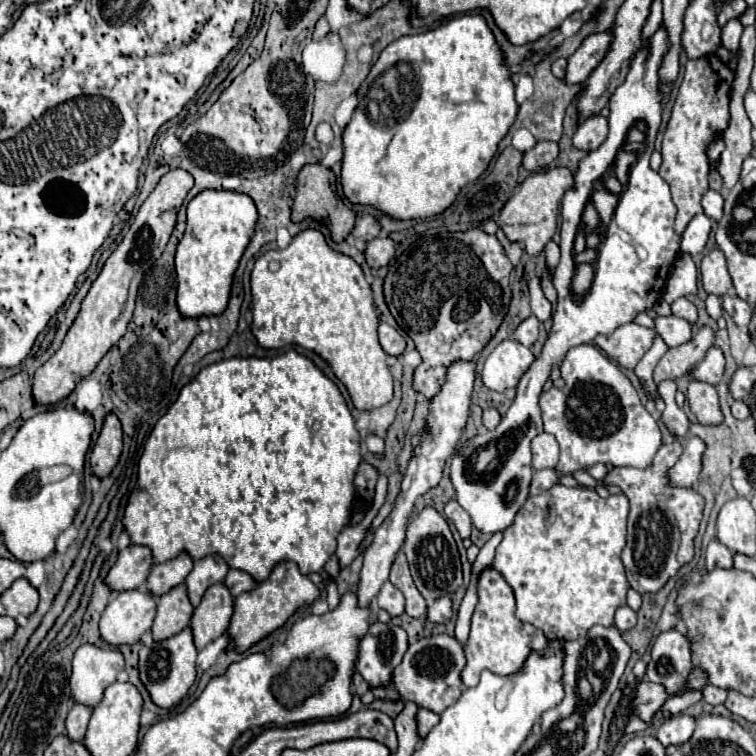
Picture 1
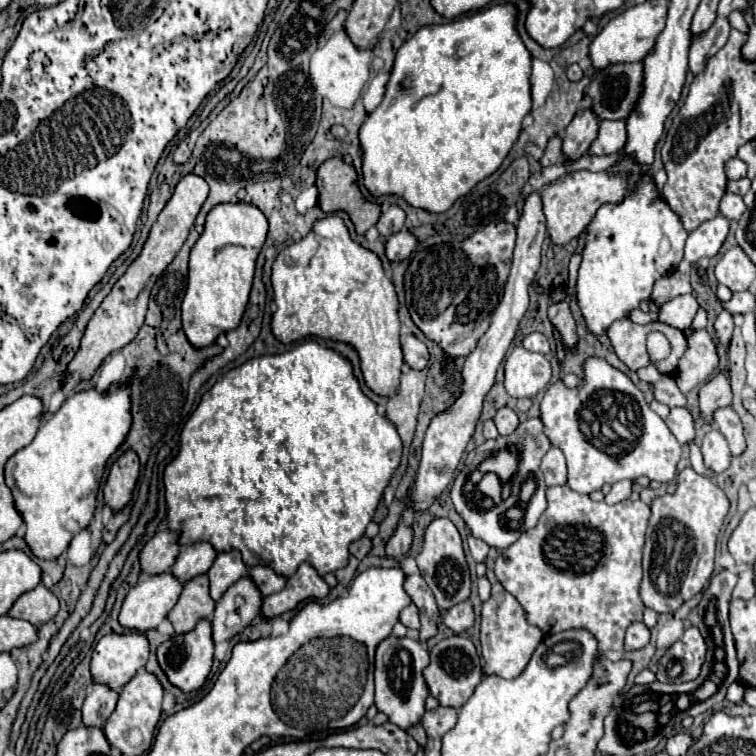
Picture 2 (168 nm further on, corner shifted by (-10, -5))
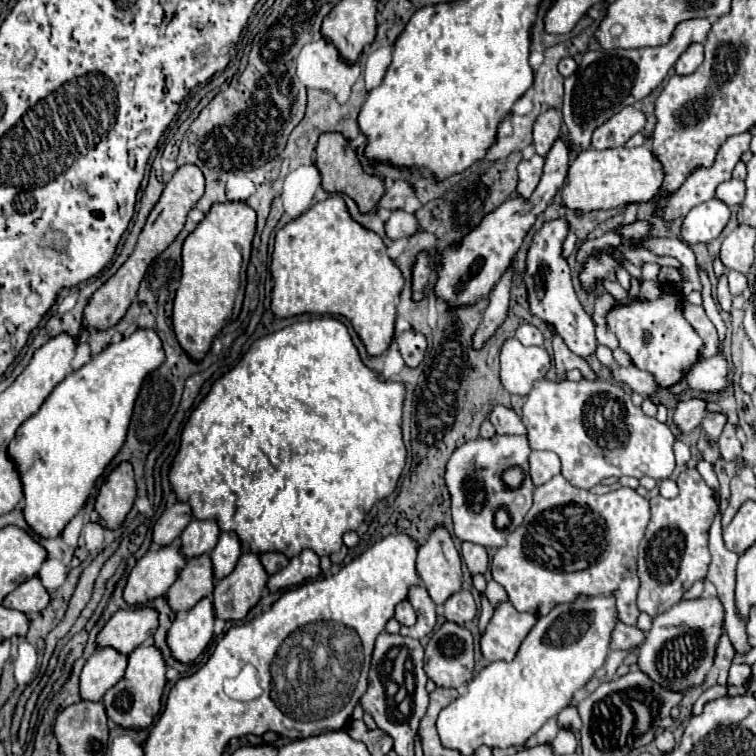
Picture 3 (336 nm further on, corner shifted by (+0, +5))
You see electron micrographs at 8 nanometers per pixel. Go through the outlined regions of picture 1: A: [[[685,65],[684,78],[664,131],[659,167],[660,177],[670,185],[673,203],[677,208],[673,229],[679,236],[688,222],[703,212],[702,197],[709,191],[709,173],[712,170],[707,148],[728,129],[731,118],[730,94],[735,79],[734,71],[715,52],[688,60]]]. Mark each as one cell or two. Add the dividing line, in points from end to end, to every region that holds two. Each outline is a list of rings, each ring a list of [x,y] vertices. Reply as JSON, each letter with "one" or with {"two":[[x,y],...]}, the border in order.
{"A":"one"}

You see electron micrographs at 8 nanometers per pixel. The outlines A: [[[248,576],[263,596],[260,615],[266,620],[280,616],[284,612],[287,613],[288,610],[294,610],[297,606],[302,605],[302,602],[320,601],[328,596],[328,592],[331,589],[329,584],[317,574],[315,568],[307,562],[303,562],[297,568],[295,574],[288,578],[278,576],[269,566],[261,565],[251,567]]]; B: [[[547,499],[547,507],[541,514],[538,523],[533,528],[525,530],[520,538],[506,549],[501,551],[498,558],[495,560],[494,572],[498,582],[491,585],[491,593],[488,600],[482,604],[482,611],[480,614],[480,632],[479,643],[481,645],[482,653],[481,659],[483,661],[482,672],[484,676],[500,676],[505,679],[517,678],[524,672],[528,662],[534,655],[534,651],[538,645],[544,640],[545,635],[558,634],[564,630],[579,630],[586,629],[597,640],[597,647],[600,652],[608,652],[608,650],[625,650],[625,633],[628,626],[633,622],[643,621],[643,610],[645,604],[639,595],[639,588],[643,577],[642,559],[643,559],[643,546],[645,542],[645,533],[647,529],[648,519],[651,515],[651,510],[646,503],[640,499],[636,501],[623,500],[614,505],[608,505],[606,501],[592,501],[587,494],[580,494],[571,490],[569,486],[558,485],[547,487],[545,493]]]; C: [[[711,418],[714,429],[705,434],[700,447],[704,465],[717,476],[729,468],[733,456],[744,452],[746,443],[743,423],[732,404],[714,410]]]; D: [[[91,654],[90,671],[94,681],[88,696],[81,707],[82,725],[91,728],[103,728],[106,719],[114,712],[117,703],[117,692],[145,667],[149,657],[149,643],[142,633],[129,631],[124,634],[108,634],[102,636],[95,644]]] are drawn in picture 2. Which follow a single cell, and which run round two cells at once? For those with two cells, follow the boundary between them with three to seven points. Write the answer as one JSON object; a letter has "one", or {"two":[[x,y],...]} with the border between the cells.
{"A":{"two":[[287,578],[278,591],[263,597]]},"B":{"two":[[499,581],[519,603],[525,618],[545,634]]},"C":{"two":[[714,428],[723,436],[729,451],[733,455]]},"D":{"two":[[94,683],[104,682],[116,693]]}}

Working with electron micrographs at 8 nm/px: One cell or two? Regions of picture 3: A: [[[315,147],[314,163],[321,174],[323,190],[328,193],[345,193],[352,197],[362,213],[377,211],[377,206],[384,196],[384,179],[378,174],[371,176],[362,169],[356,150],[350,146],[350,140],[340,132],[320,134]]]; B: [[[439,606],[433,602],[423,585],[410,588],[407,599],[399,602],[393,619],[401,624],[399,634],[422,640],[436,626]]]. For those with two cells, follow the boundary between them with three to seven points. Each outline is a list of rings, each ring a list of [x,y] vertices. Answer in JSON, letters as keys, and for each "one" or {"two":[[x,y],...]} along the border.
{"A":"one","B":{"two":[[408,599],[416,614],[416,621],[412,625],[401,626]]}}

